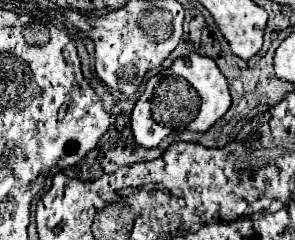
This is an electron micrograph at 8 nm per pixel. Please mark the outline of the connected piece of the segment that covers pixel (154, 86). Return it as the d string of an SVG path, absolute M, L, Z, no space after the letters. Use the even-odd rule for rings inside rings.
M192 52L174 60L170 68L160 70L146 82L144 92L132 110L130 128L138 146L156 148L172 132L206 132L228 112L228 108L230 92L224 74L212 58ZM156 126L162 126L166 132L156 132Z

